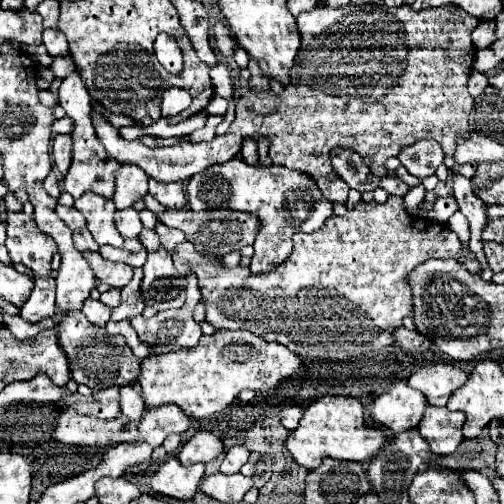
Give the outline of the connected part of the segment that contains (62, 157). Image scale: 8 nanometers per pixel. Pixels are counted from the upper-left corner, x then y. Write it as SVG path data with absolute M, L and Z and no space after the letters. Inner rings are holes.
M56 135L54 137L52 155L54 155L56 169L64 175L70 167L70 159L72 159L72 139L70 139L70 135Z

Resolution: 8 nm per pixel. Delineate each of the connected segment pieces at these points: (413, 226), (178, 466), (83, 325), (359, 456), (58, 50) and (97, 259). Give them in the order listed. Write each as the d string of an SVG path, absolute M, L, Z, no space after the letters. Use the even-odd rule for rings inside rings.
M390 195L388 201L384 205L378 205L378 203L364 203L360 201L352 211L348 211L348 215L344 217L330 217L322 229L314 231L314 233L295 233L292 237L293 250L288 255L288 259L274 271L268 271L268 273L262 273L262 275L254 275L250 273L248 267L241 267L240 265L232 269L224 269L224 267L218 267L216 265L216 259L210 257L210 255L202 255L194 249L194 245L190 241L184 241L178 245L176 253L174 253L174 265L180 273L186 271L186 267L190 267L196 277L198 277L198 283L200 283L200 291L202 291L202 297L206 301L206 321L210 321L216 329L246 329L246 331L254 331L256 335L260 335L262 339L266 341L278 341L278 343L284 343L286 347L290 347L292 351L296 351L298 355L300 353L308 353L308 351L314 351L314 355L318 355L322 351L322 355L326 355L326 359L340 359L340 361L348 361L348 359L354 359L358 355L364 355L364 353L372 353L372 351L378 351L378 349L384 349L384 347L390 347L394 345L394 329L402 327L402 319L412 315L412 287L408 285L408 275L418 267L422 265L426 259L456 259L456 261L462 262L466 265L468 271L471 273L479 273L480 265L472 251L468 247L464 247L456 233L448 229L448 225L438 225L438 223L428 223L428 221L422 221L422 219L416 219L416 217L410 217L410 213L406 211L404 207L404 199L402 197L396 197L396 195ZM237 280L246 280L246 287L242 287L237 290Z
M170 457L152 477L152 489L160 495L176 499L192 499L204 475L204 463L194 463L190 467L182 465L178 457Z
M72 311L60 319L60 345L70 359L72 379L76 383L84 383L92 389L104 389L112 385L130 385L140 375L140 363L132 355L126 341L116 335L108 335L102 327L94 327L88 323L82 311Z
M324 395L314 401L300 425L290 433L286 439L286 447L292 453L294 461L306 469L316 469L324 457L346 459L346 461L370 461L382 447L386 447L388 437L386 431L374 425L368 425L364 419L364 407L356 397L342 397L342 395Z
M44 29L44 45L50 55L68 55L68 41L60 29Z
M86 251L84 253L84 259L90 263L94 275L110 285L110 287L124 287L126 283L130 283L132 275L134 275L134 267L132 265L126 265L126 263L114 263L114 261L108 261L104 259L100 253L90 253Z

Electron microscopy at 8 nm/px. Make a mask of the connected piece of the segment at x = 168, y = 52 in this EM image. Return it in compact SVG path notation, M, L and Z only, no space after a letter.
M158 35L156 43L154 43L154 53L158 57L158 61L164 65L164 69L172 75L182 73L184 61L182 61L182 51L176 43L174 37L170 35Z

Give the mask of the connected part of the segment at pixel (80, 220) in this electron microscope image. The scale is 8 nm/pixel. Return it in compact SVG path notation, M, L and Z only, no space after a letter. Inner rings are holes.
M58 205L58 207L56 207L56 213L58 213L58 217L60 217L60 219L62 219L62 221L72 229L72 231L84 227L84 215L82 215L78 209Z

